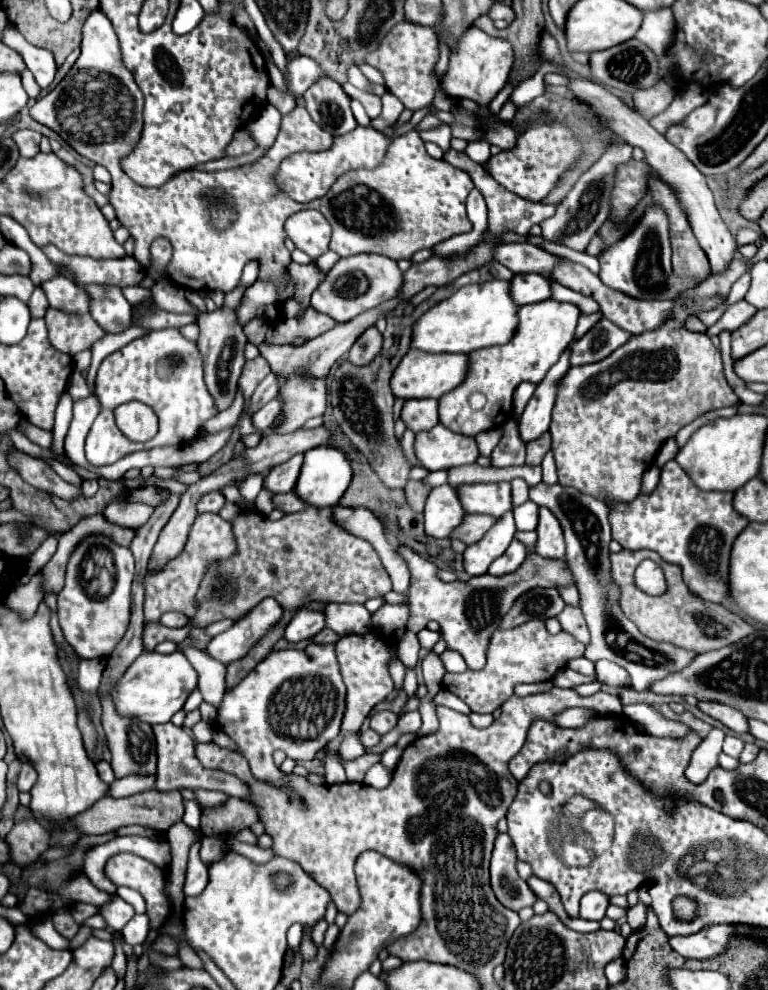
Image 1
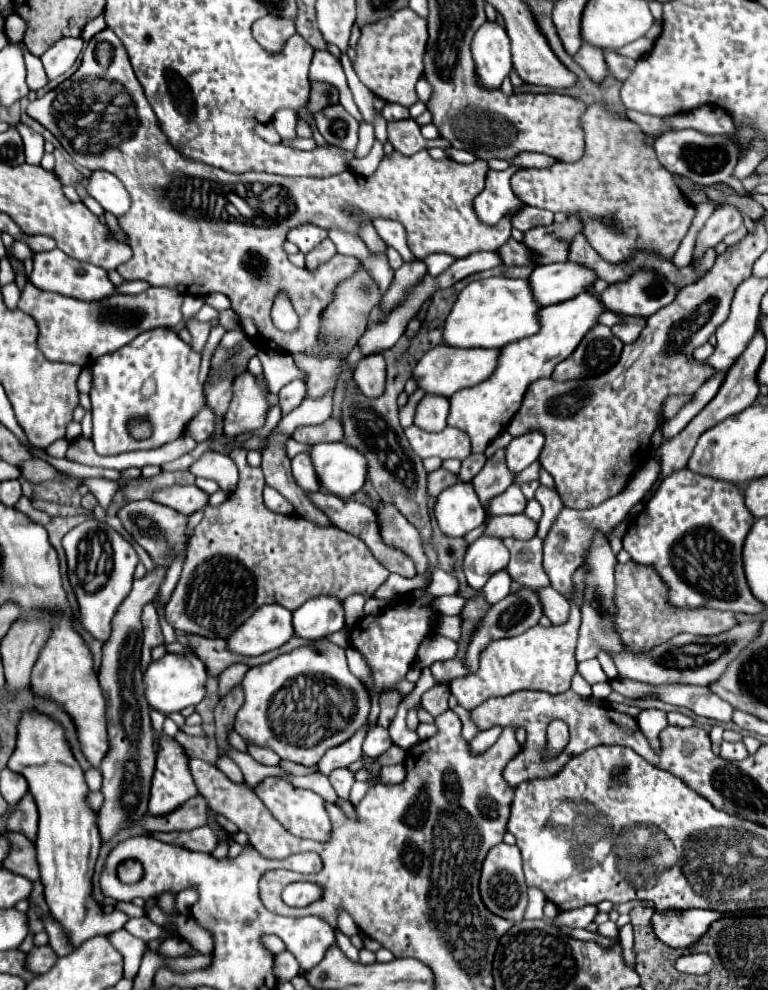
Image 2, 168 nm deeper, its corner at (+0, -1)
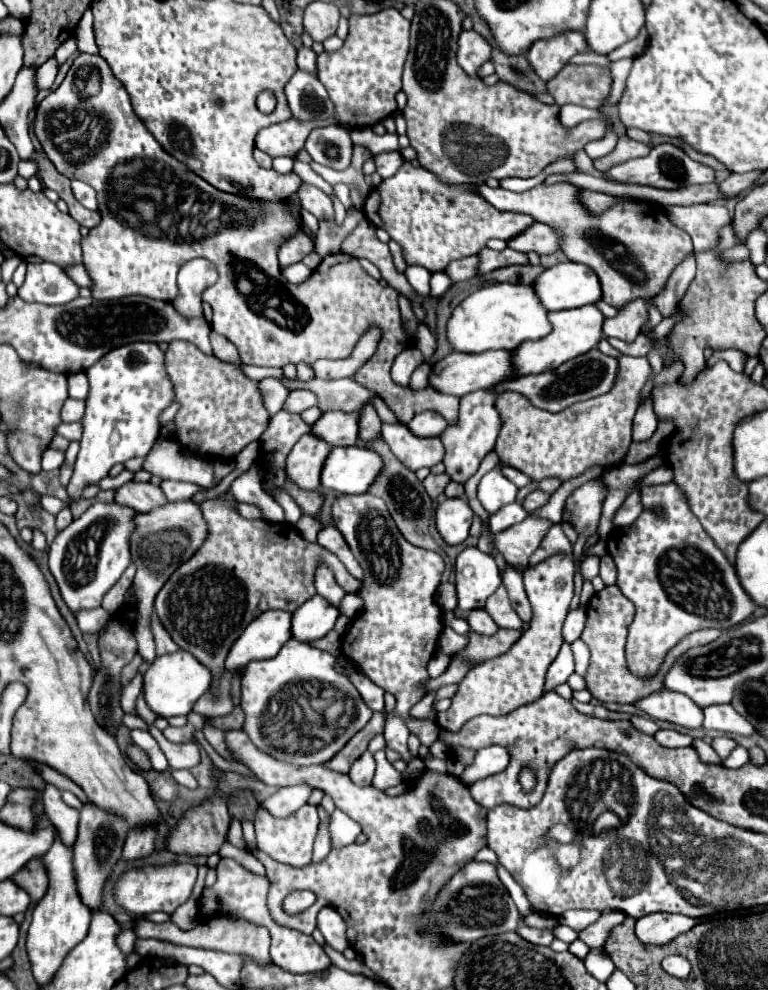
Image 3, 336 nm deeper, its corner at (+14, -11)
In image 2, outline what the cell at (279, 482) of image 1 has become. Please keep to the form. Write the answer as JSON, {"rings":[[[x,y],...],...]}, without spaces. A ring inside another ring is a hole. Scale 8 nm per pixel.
{"rings":[[[298,453],[292,459],[292,473],[296,483],[306,491],[320,491],[318,475],[314,475],[314,465],[310,463],[310,453]]]}

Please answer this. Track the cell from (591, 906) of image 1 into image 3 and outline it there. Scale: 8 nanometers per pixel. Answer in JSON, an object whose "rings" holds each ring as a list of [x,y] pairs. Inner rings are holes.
{"rings":[[[518,925],[516,931],[520,933],[520,937],[524,937],[526,941],[530,941],[534,945],[550,945],[556,939],[552,929],[534,929],[528,925]]]}

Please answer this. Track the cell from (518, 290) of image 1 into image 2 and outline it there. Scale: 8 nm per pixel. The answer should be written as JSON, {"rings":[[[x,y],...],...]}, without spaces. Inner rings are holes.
{"rings":[[[560,261],[536,267],[530,275],[530,285],[538,305],[546,307],[574,299],[592,287],[596,279],[598,275],[590,267],[572,261]]]}

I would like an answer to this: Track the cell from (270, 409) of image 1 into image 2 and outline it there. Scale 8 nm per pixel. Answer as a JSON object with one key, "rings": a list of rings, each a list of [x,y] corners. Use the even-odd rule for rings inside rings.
{"rings":[[[290,381],[288,385],[284,385],[280,389],[280,407],[282,407],[282,415],[290,413],[292,409],[296,409],[302,399],[306,397],[306,383],[302,381]]]}

